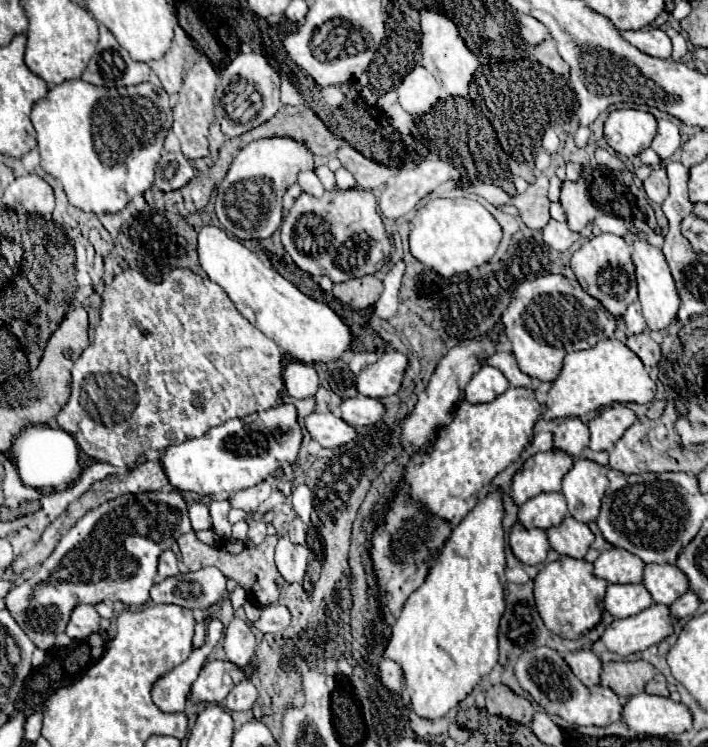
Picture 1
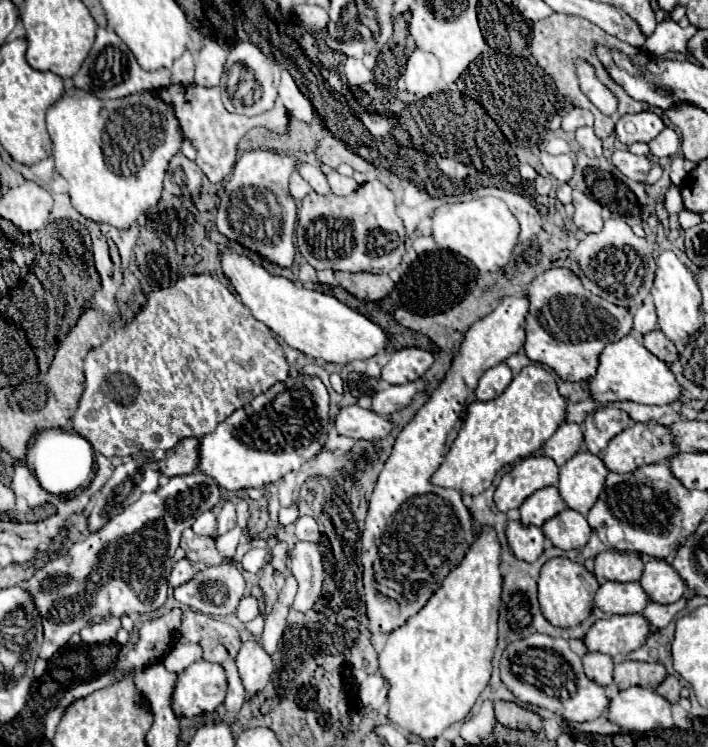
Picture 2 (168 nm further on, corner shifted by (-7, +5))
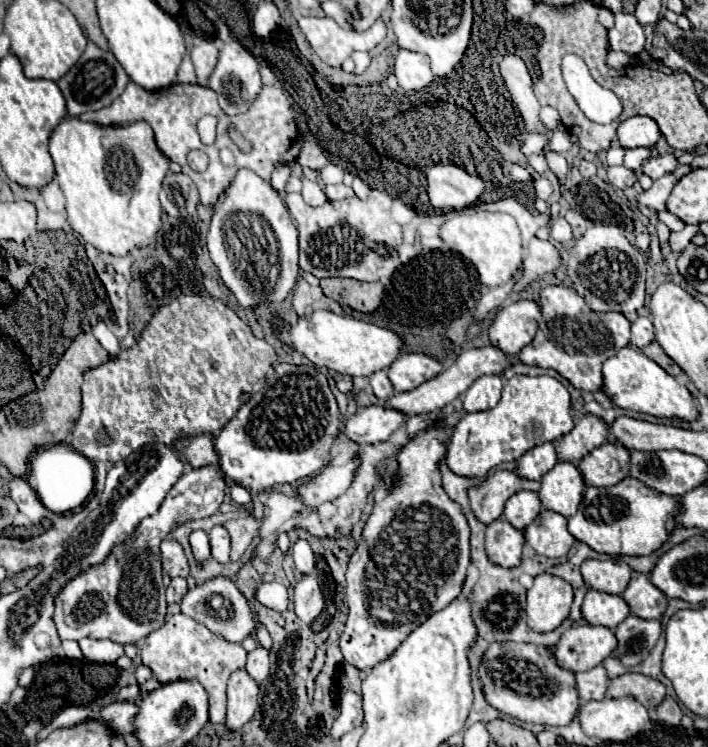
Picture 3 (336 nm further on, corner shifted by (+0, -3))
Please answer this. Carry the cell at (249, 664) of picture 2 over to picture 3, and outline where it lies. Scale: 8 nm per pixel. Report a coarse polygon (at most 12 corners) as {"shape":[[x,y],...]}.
{"shape":[[247,670],[227,684],[229,730],[243,728],[257,710],[259,688]]}

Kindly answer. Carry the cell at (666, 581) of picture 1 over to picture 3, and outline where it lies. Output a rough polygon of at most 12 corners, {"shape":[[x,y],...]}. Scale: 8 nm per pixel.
{"shape":[[643,574],[621,598],[643,620],[659,620],[667,596]]}

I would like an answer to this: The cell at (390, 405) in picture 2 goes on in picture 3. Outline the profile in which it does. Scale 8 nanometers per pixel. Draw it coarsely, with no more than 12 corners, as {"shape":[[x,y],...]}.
{"shape":[[493,346],[465,350],[451,368],[383,406],[439,412],[479,376],[511,368]]}

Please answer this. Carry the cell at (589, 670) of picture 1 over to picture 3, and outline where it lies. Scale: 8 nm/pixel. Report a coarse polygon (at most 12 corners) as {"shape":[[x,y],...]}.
{"shape":[[603,666],[577,672],[581,700],[603,700],[609,678]]}

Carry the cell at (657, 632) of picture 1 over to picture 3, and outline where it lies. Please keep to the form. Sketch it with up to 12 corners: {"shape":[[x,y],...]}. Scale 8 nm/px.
{"shape":[[571,626],[553,648],[569,672],[601,664],[617,648],[603,626]]}

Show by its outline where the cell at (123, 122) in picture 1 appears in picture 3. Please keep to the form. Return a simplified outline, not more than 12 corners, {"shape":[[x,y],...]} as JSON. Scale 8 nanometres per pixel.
{"shape":[[67,116],[49,152],[69,224],[127,256],[161,228],[169,160],[145,120]]}

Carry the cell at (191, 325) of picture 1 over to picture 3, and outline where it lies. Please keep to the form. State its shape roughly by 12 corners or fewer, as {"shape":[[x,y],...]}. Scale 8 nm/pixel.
{"shape":[[179,296],[85,372],[73,448],[217,434],[275,350]]}

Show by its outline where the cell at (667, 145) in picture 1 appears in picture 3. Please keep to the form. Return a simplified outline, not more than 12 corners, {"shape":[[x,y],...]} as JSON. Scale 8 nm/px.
{"shape":[[635,148],[625,152],[623,166],[639,170],[653,154],[649,148]]}

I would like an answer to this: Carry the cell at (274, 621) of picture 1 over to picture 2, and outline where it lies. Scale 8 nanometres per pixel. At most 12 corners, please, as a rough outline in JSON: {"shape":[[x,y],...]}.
{"shape":[[298,540],[290,572],[298,580],[292,608],[306,612],[318,600],[324,578],[314,542]]}

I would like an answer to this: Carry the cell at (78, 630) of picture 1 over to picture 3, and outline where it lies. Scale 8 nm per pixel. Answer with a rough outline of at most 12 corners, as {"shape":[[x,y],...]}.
{"shape":[[79,640],[89,662],[115,664],[123,646],[111,640]]}

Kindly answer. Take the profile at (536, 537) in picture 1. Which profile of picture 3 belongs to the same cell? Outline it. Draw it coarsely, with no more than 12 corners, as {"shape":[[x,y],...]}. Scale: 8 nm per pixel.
{"shape":[[507,520],[485,530],[485,552],[503,568],[521,562],[525,536]]}

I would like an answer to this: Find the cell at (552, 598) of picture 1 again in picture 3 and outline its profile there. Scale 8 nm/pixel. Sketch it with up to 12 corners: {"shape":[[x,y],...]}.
{"shape":[[537,574],[527,592],[527,626],[553,632],[569,616],[573,588]]}

